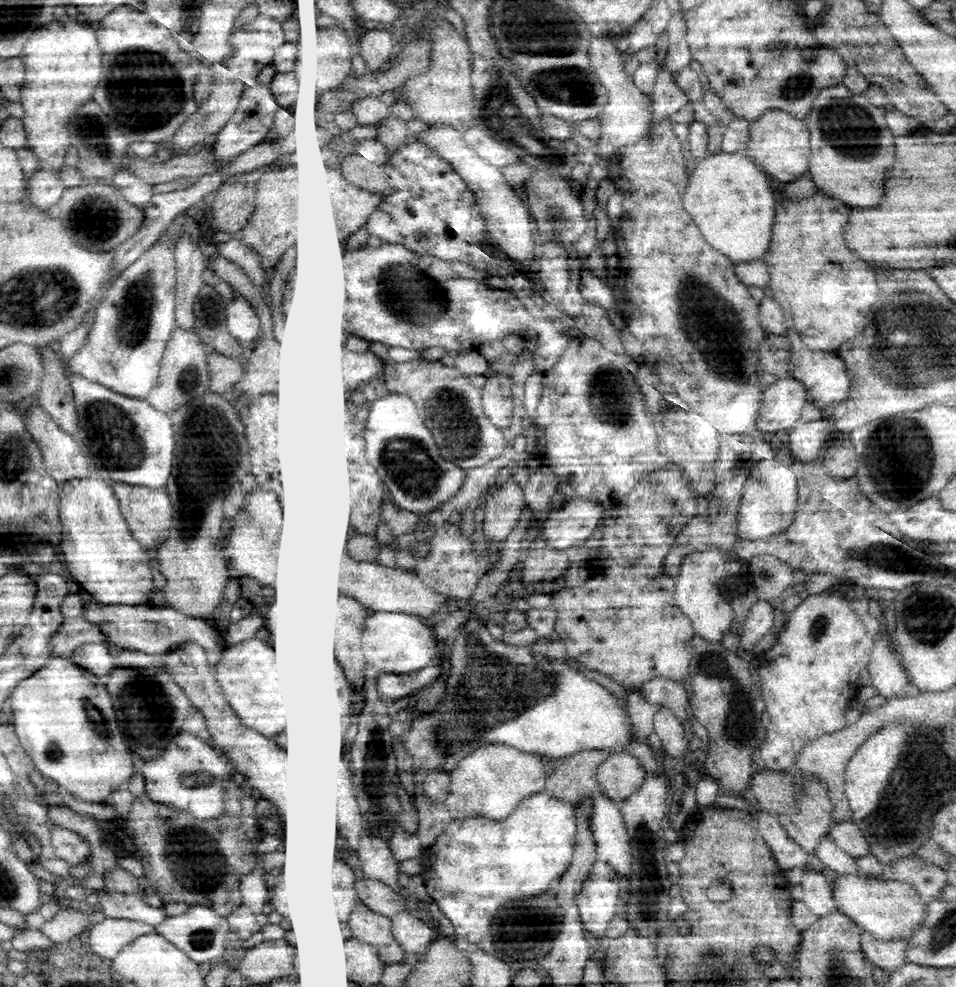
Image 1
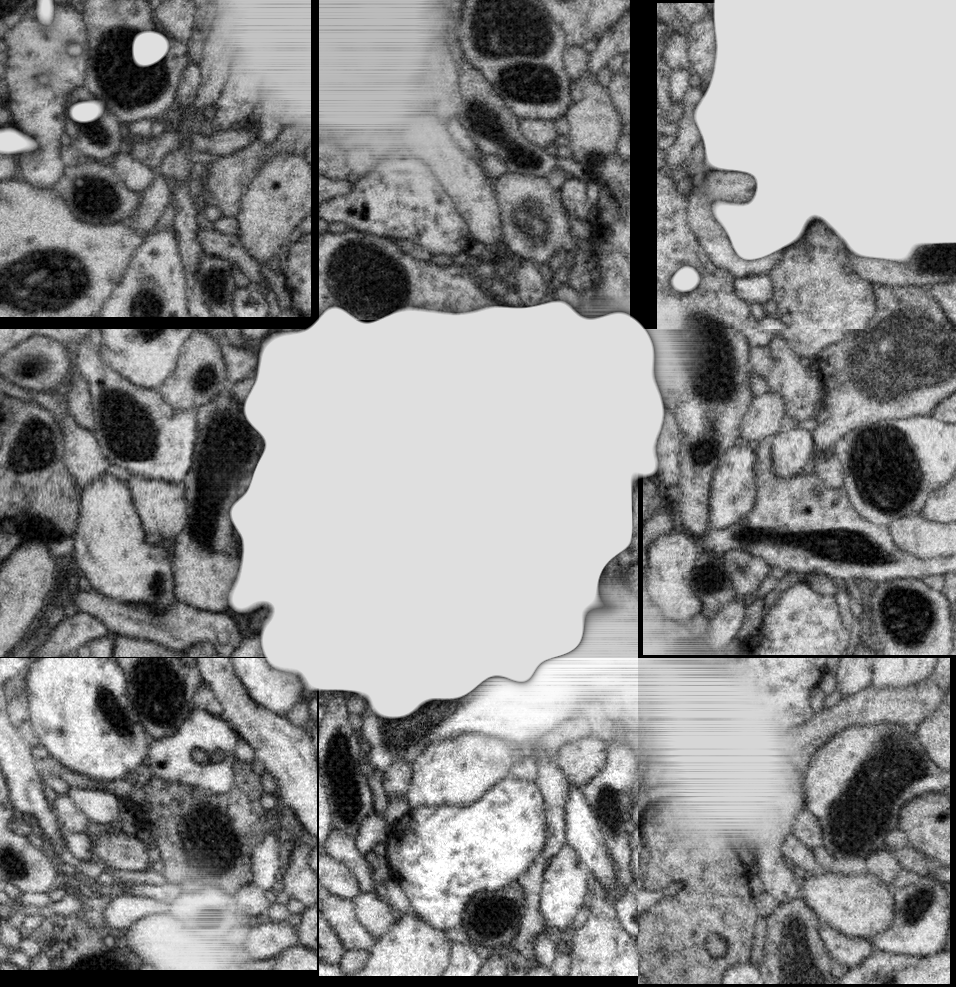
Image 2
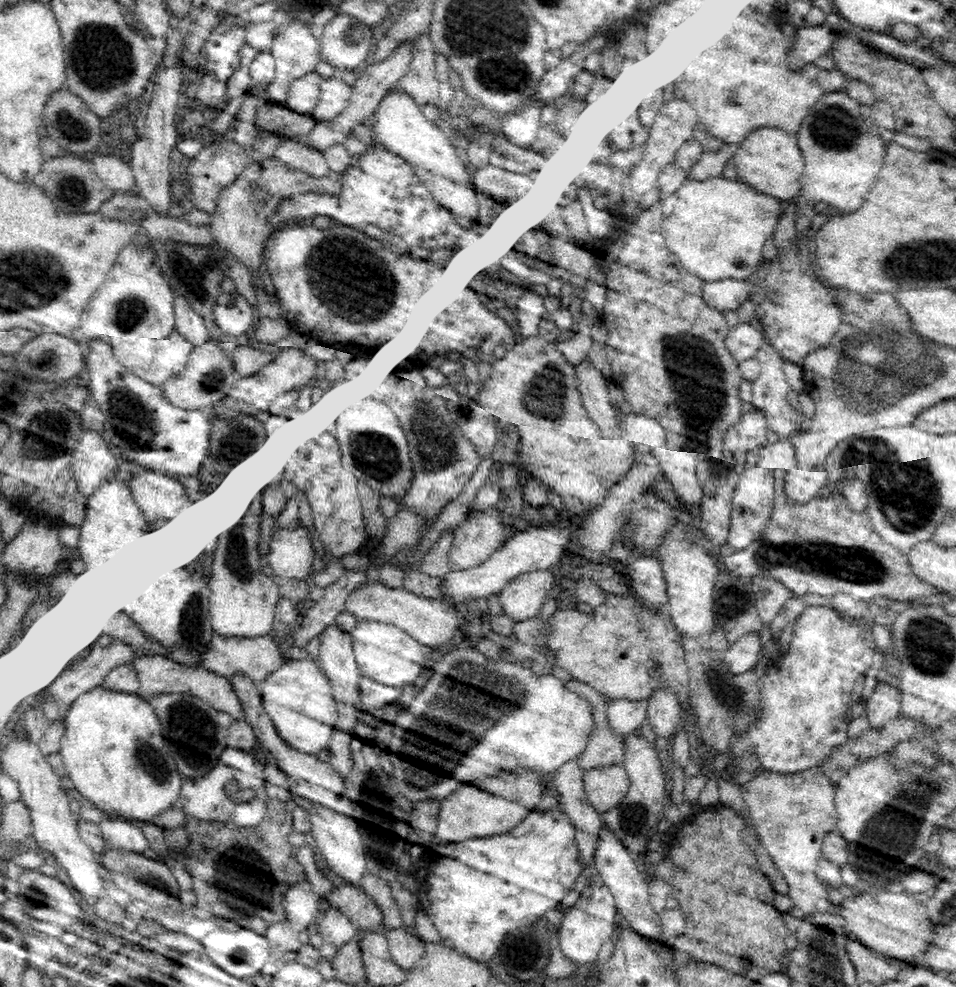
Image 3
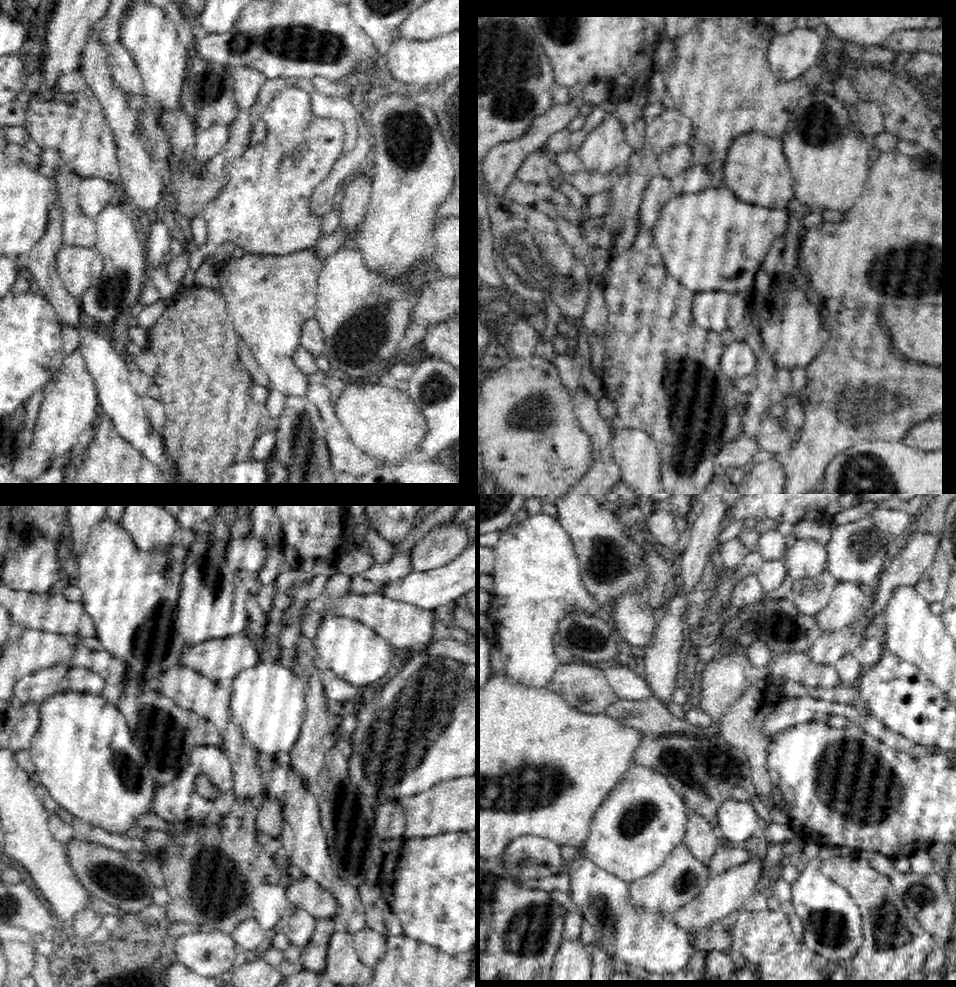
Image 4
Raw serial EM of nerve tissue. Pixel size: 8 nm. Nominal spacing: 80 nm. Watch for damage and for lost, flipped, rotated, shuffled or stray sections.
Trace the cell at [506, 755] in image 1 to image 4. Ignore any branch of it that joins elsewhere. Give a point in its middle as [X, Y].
[462, 805]

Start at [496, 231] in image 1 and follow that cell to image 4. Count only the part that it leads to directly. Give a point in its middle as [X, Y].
[915, 633]

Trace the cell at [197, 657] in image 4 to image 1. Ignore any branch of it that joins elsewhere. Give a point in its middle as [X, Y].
[156, 632]

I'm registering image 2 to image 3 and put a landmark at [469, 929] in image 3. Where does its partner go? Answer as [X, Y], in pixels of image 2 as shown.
[439, 900]

